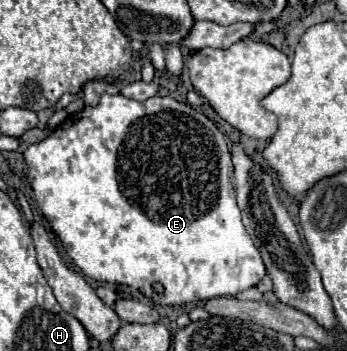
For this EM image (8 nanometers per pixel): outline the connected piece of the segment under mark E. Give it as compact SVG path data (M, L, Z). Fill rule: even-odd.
M104 93L96 107L84 107L76 115L70 115L44 141L40 141L38 145L30 145L24 151L24 161L28 165L28 179L30 179L34 199L38 203L42 215L52 225L54 233L60 237L60 241L62 241L66 253L72 257L72 261L82 269L82 273L86 277L90 277L94 281L106 281L106 283L134 287L142 295L146 295L148 299L152 299L154 303L160 303L160 305L188 305L194 301L208 301L212 297L234 297L236 293L254 287L266 275L262 257L240 219L240 209L236 205L236 191L234 191L234 183L232 183L234 167L232 167L232 157L228 151L226 139L204 113L194 111L186 103L178 103L172 97L158 97L158 95L140 103L134 99L126 99L122 95ZM156 283L160 283L164 287L162 293L154 291Z

